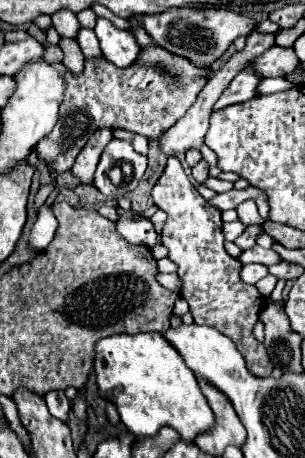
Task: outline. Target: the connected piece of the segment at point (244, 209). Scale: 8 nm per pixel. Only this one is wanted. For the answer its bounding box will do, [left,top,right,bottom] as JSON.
[236,200,264,226]

